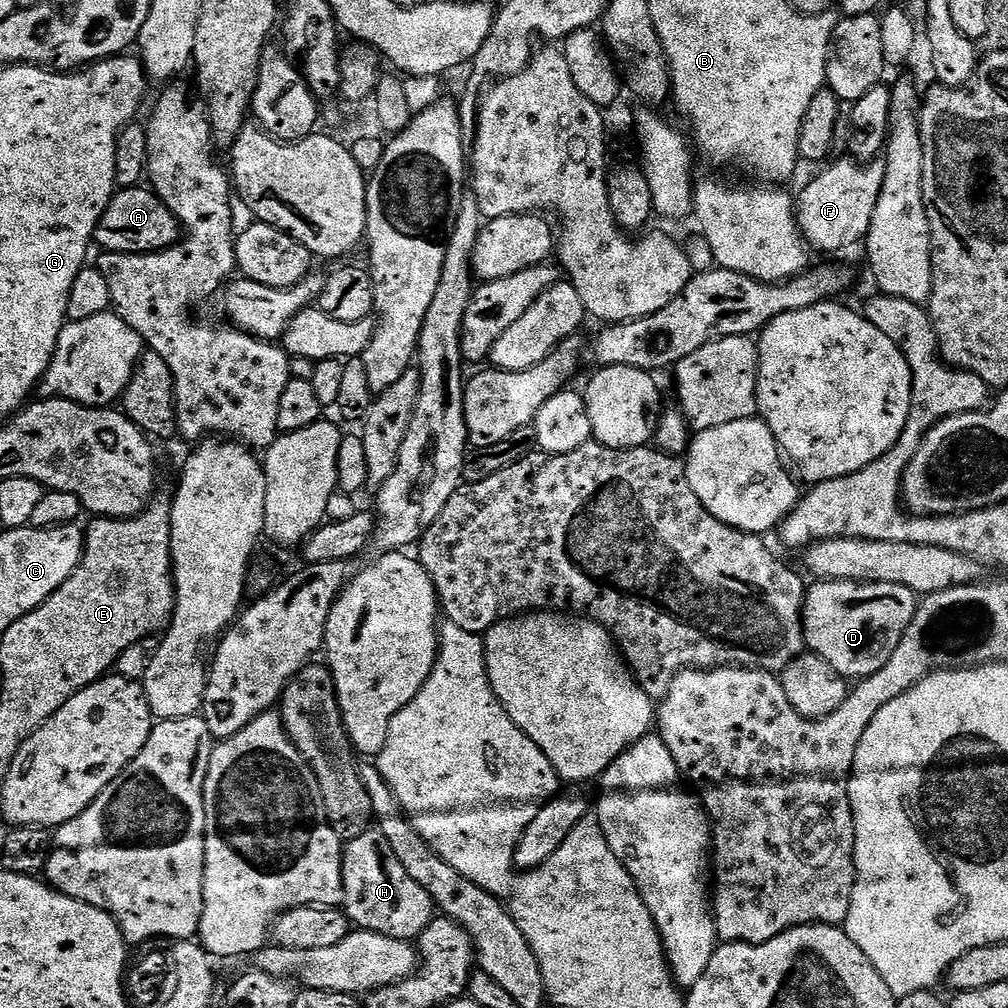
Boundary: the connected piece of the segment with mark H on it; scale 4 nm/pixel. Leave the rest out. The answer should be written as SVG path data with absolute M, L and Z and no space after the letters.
M378 830L358 834L358 838L343 845L342 886L343 911L357 929L386 934L390 938L415 941L430 926L434 918L434 905L430 894L406 874L406 866L398 862L390 842Z

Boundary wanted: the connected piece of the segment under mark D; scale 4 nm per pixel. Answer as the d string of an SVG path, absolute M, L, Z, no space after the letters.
M820 580L807 589L804 594L804 642L809 652L815 652L838 674L845 678L863 678L873 676L886 662L890 662L890 654L902 642L906 630L916 613L918 597L906 586L878 582L862 584L859 580Z

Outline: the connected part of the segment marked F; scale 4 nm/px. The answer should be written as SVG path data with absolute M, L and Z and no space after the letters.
M840 158L832 163L801 190L800 196L798 192L796 200L800 231L804 233L809 249L816 251L817 248L820 252L840 252L859 240L861 243L867 237L870 218L874 218L874 206L878 206L878 194L884 177L884 165L880 162Z

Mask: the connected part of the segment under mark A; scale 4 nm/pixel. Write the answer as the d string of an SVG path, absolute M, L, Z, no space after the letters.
M144 187L121 188L113 195L96 227L94 244L97 249L139 256L141 252L161 252L163 248L172 248L180 243L182 229L169 201L167 204L162 197Z

